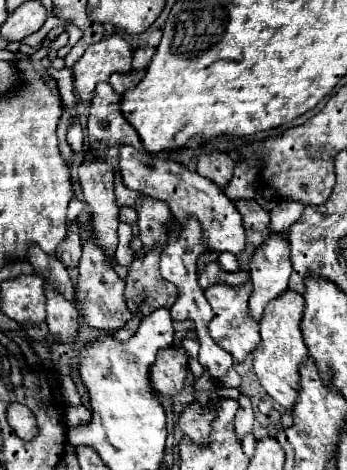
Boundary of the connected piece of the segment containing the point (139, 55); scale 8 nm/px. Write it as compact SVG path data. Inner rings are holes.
M140 45L136 51L134 51L134 63L132 67L134 69L146 69L150 59L154 55L154 47L148 47L148 45Z

